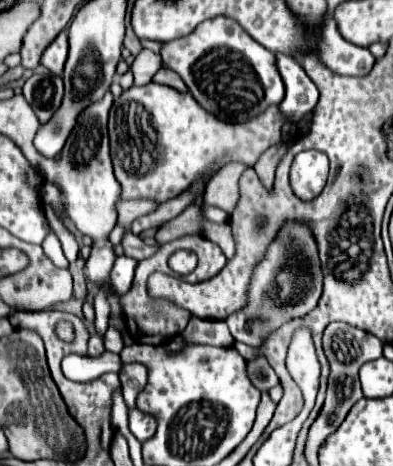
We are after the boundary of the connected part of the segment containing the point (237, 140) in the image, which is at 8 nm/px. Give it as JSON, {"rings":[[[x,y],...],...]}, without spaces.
{"rings":[[[148,83],[142,87],[132,85],[128,91],[124,91],[112,105],[110,109],[110,121],[108,121],[108,131],[110,131],[110,153],[112,153],[112,165],[116,171],[116,179],[122,185],[122,199],[156,199],[160,203],[176,197],[184,189],[190,187],[194,179],[198,179],[202,173],[220,169],[222,165],[230,161],[242,161],[244,165],[252,167],[256,159],[278,143],[280,139],[280,129],[284,125],[284,117],[278,111],[276,105],[264,111],[264,115],[244,123],[244,125],[230,125],[218,121],[214,115],[204,111],[190,93],[180,93],[172,87],[158,85],[158,83]]]}

